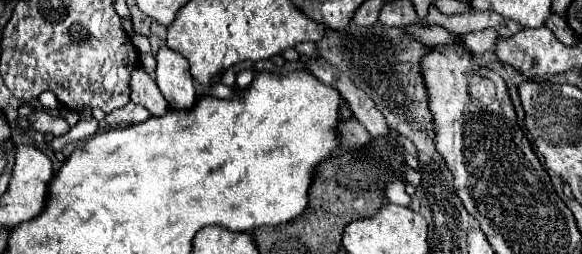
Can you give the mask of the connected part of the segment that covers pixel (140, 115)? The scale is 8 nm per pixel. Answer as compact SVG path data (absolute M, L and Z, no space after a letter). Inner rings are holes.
M129 103L129 105L125 105L123 109L111 111L111 113L105 117L105 121L107 121L107 125L111 125L111 127L119 127L119 125L141 123L141 121L145 121L147 117L149 117L149 111L147 111L147 109L143 109L143 107L135 105L135 103Z

